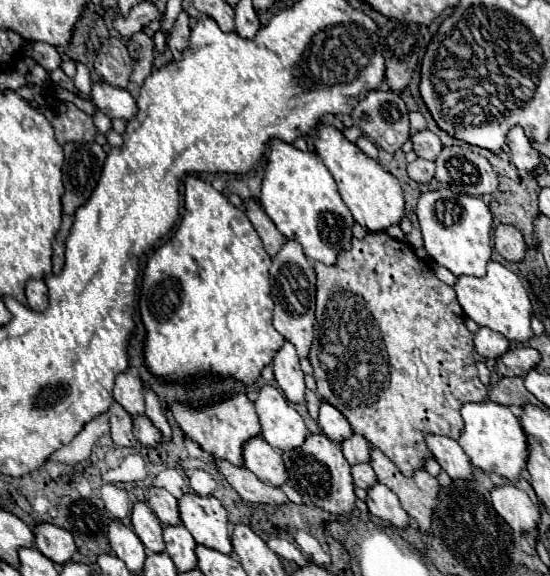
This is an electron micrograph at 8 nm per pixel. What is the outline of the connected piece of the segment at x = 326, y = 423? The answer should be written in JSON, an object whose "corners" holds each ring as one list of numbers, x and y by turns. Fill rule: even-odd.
{"corners":[[321,401,317,421,319,421,323,435,327,435,335,443,341,443,353,435,351,425,349,425,349,421,345,421,343,413,339,409,333,409,333,405,329,405,327,401]]}

